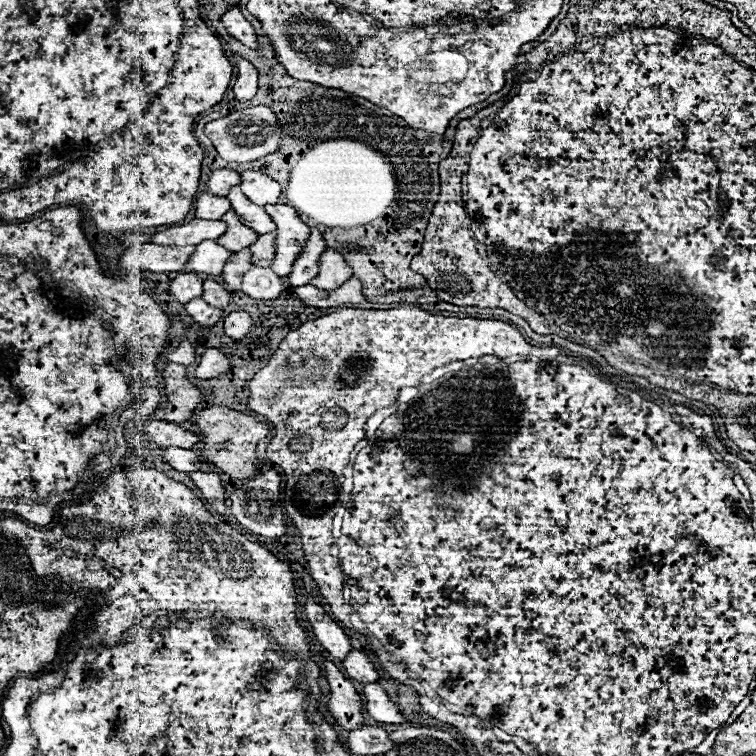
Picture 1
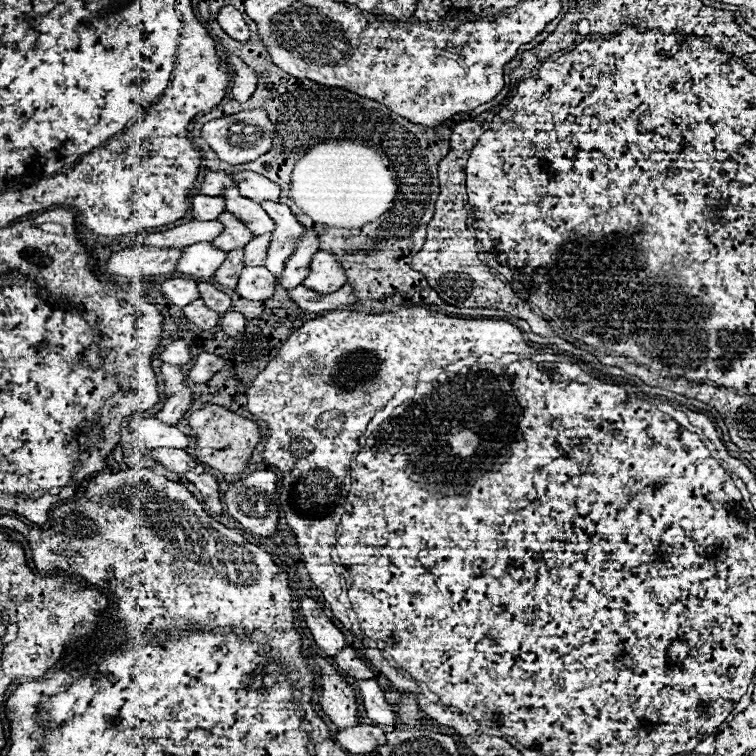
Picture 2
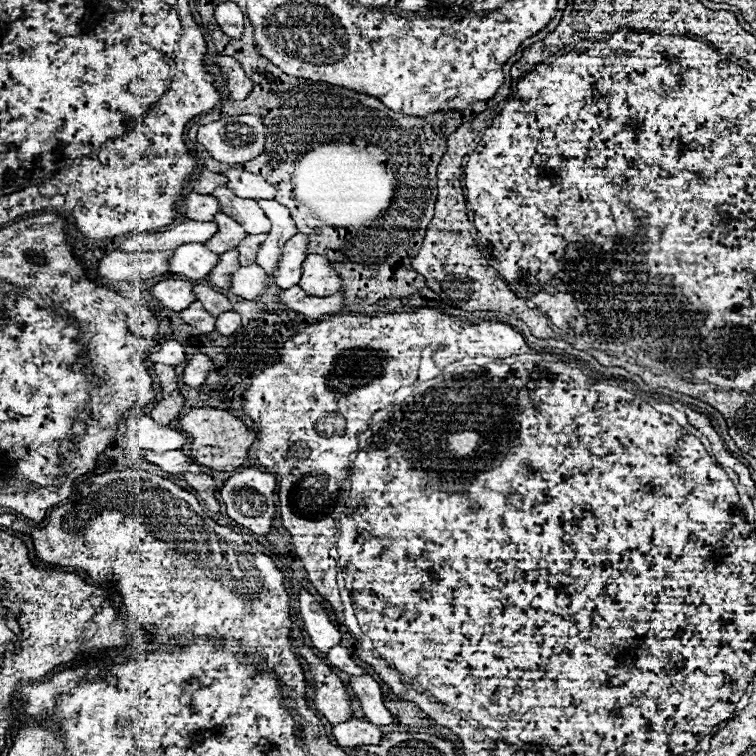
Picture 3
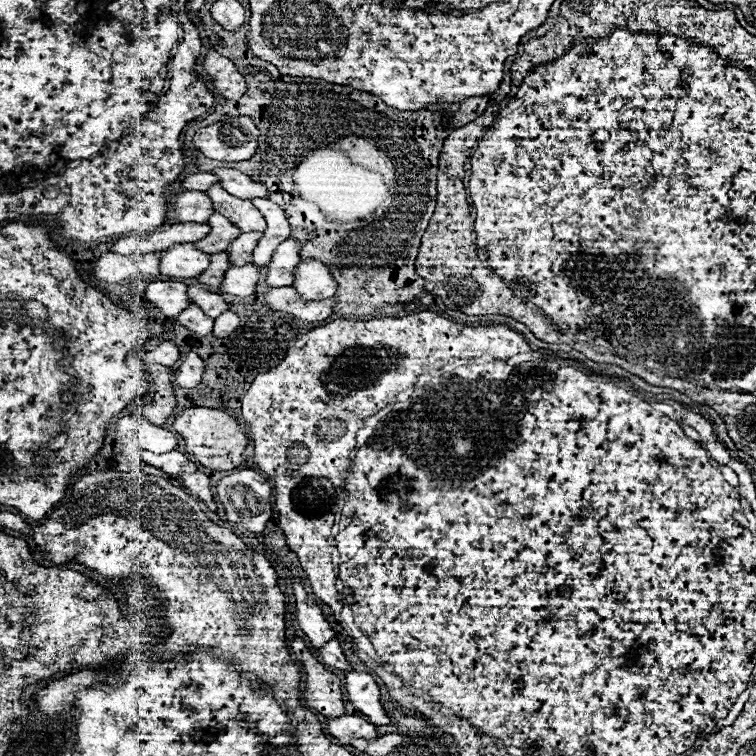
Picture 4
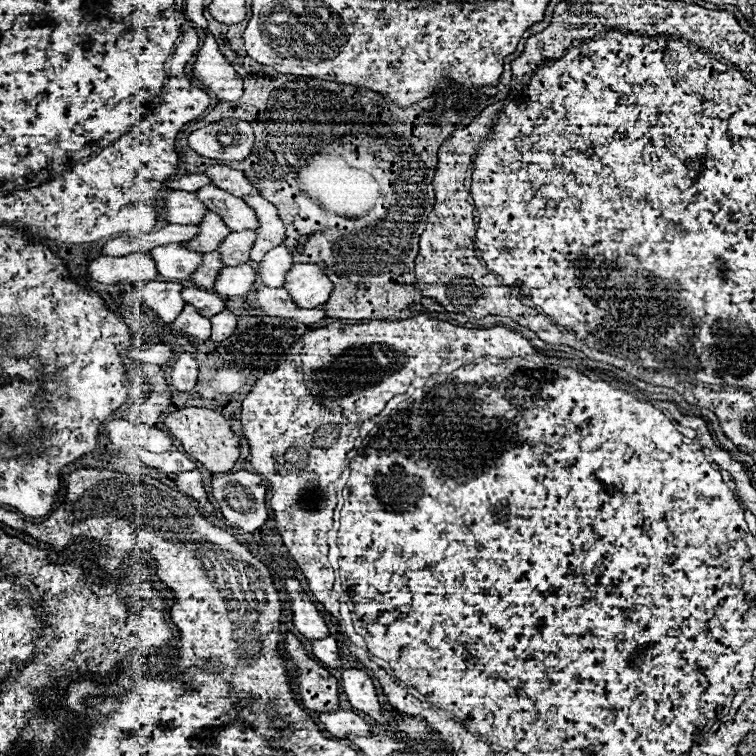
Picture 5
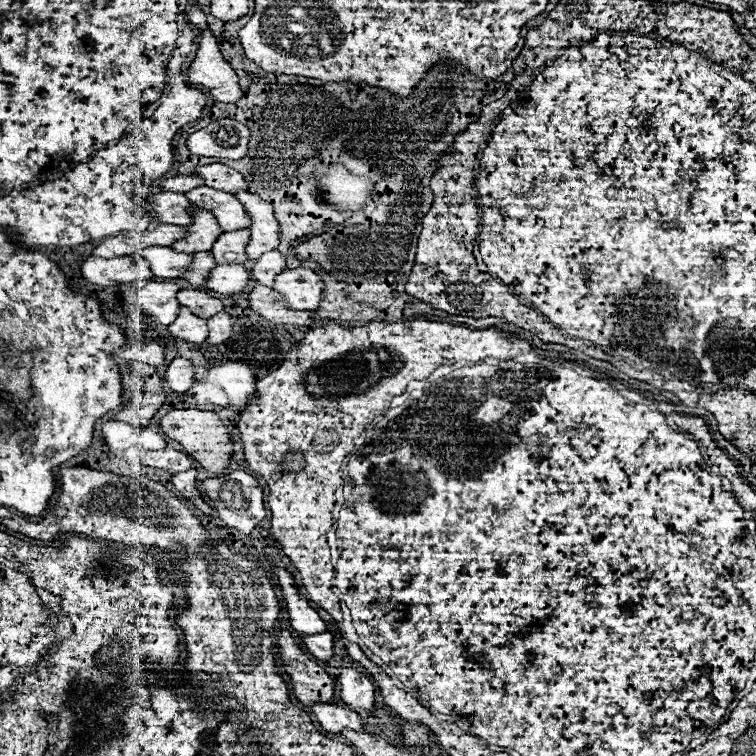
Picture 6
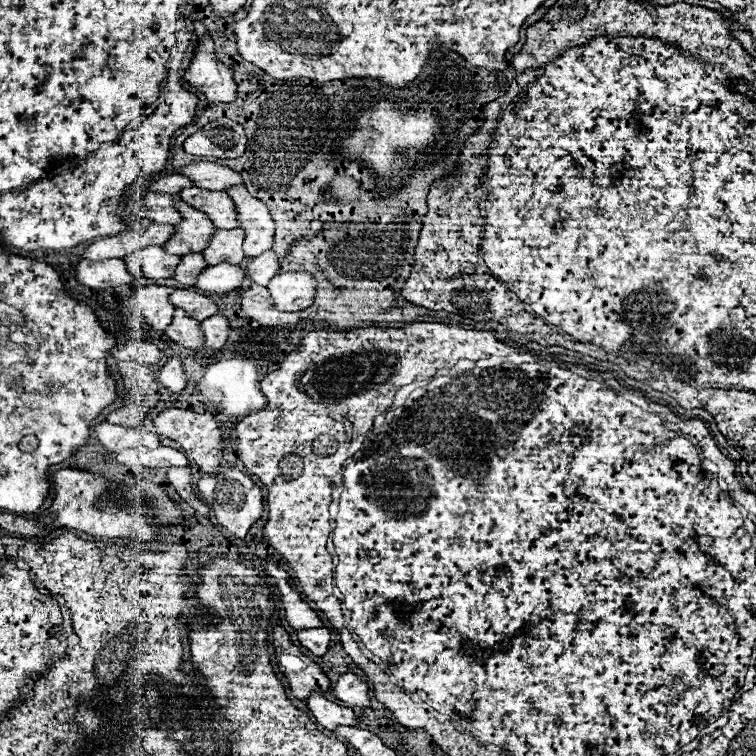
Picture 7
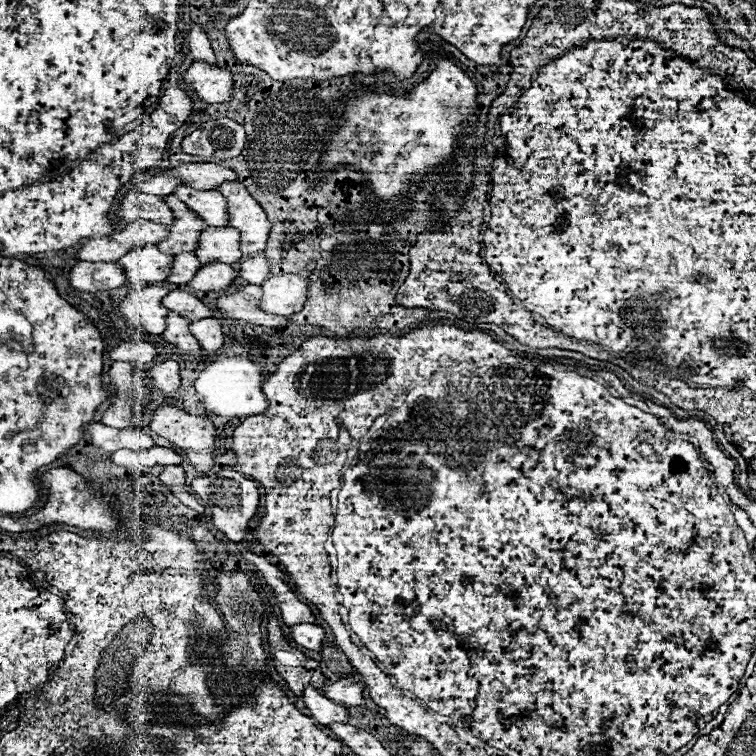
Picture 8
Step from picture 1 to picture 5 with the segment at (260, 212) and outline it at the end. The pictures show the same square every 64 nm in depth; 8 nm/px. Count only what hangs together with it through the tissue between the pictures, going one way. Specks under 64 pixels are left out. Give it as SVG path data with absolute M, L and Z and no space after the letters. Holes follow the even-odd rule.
M214 184L200 188L198 196L208 206L208 210L220 214L226 226L232 230L256 230L260 226L260 222L256 220L256 212L252 212L252 208L242 198L236 198L216 188Z

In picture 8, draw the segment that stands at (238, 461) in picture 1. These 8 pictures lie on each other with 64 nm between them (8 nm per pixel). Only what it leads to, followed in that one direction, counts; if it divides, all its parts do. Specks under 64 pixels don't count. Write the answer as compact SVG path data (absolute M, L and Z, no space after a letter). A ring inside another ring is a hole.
M166 406L154 412L150 430L182 448L186 462L196 470L210 472L214 468L216 428L210 418L192 416L176 406Z

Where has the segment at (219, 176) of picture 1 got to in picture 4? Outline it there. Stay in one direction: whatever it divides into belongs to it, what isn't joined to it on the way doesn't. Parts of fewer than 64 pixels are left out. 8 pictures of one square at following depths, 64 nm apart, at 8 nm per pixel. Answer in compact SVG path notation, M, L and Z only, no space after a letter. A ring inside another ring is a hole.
M200 172L200 174L190 174L190 176L182 182L182 188L184 188L184 190L206 192L206 188L210 188L212 184L218 184L216 174L212 174L212 172Z

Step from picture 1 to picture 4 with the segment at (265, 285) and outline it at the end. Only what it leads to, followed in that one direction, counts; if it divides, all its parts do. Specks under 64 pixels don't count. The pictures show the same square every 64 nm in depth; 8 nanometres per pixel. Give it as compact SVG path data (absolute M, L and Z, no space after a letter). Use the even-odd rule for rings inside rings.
M254 264L232 266L224 276L222 292L232 294L232 296L240 296L240 298L248 298L256 292L258 282L260 282L258 266L254 266Z

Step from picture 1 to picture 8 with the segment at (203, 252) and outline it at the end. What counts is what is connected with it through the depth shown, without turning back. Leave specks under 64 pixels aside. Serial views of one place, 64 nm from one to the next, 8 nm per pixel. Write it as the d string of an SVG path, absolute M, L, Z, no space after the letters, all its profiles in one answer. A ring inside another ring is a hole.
M146 244L132 250L128 256L122 256L118 262L124 268L128 282L136 284L142 280L146 284L156 284L170 276L174 256L160 252L152 244Z

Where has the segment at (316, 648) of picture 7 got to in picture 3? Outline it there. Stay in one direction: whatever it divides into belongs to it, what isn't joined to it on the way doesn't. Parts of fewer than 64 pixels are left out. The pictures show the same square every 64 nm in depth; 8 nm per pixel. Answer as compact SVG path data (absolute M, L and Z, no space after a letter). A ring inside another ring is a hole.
M334 646L328 654L326 654L326 660L336 666L338 670L350 674L350 676L362 676L366 674L364 668L358 668L358 664L350 658L350 652L344 648L344 646Z

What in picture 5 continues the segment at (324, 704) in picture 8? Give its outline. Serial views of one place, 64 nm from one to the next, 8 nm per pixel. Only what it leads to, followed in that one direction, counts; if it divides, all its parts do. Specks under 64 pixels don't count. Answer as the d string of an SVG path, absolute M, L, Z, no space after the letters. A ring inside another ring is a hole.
M338 710L338 712L322 712L320 720L324 722L326 730L334 734L336 738L348 738L350 734L356 736L370 736L370 724L364 722L358 714L348 712L348 710Z

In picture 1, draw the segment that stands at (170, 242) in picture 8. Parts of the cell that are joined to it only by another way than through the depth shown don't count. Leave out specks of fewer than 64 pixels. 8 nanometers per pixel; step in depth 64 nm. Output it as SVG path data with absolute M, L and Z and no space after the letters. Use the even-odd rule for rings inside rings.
M232 210L228 214L224 214L222 220L228 224L228 230L226 230L224 236L220 236L218 242L224 248L232 250L232 252L240 252L244 248L250 248L258 240L258 236L260 236L260 234L252 232L248 226L244 226L240 222L240 218L236 216L236 212L232 212Z

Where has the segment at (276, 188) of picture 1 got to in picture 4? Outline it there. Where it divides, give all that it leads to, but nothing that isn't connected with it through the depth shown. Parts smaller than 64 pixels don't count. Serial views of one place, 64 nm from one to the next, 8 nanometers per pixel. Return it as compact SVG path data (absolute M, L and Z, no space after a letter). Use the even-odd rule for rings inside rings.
M216 168L214 174L220 178L220 184L238 198L268 198L268 188L250 176L242 174L240 170L234 168Z

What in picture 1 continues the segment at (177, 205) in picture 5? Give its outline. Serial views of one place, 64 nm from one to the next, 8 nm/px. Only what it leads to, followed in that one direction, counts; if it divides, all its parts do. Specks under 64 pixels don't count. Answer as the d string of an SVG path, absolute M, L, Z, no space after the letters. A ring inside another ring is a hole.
M202 194L196 198L196 216L206 220L220 220L230 210L230 200L216 194Z

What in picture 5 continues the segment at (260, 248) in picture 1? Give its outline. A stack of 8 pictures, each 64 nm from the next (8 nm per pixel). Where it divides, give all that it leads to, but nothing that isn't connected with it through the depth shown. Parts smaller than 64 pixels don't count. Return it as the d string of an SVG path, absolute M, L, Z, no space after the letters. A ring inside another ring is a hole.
M256 230L232 232L218 248L224 264L244 264L250 260L248 248L252 248L252 240L256 240Z

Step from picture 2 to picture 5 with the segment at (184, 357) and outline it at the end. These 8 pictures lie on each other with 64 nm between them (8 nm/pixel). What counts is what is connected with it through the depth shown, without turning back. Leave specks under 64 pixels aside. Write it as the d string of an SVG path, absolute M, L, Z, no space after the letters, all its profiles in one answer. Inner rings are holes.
M154 344L154 346L150 346L148 350L138 350L138 348L134 348L132 352L126 352L126 356L138 358L140 362L146 362L146 364L166 366L166 364L172 360L174 352L172 352L172 348L170 348L168 344Z

